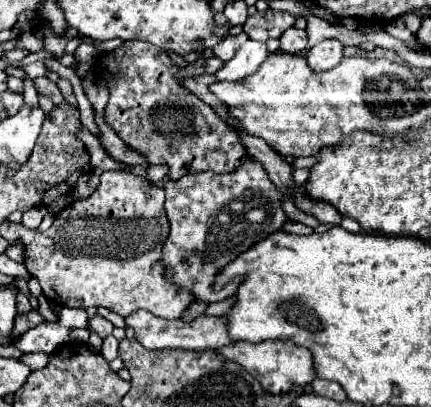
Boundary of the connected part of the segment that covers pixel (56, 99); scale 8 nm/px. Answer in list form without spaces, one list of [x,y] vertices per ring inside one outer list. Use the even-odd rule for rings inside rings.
[[[41,77],[41,79],[33,79],[33,85],[35,85],[35,89],[37,89],[37,93],[39,95],[43,95],[43,97],[49,97],[53,103],[63,103],[63,95],[61,95],[61,91],[59,91],[59,87],[51,81],[51,79],[47,79],[47,77]]]

